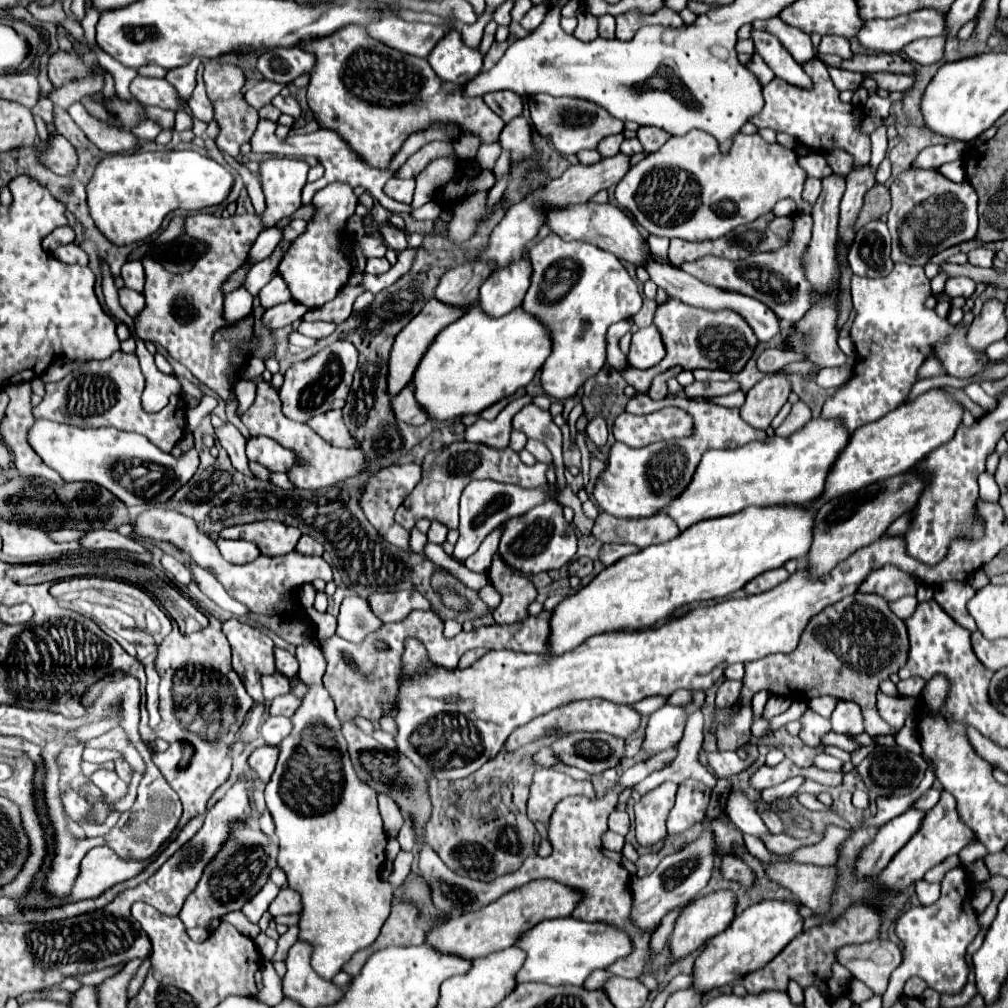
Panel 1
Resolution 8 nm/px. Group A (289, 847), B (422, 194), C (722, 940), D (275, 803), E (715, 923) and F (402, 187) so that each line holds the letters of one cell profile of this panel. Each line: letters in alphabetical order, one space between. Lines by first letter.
A D
B
C
E
F

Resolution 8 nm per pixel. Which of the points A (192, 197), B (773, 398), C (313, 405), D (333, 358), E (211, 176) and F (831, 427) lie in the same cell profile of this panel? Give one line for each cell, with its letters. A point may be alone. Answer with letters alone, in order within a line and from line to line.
A E
B
C D
F

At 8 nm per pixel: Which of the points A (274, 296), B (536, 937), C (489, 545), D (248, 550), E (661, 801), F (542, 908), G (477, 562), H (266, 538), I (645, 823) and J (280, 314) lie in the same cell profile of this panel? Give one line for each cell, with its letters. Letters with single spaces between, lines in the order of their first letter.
A
B
C G
D
E I
F
H
J

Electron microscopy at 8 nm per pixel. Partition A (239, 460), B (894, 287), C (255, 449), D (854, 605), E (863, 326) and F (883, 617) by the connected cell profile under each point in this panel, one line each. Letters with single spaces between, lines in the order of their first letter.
A
B E
C
D F

